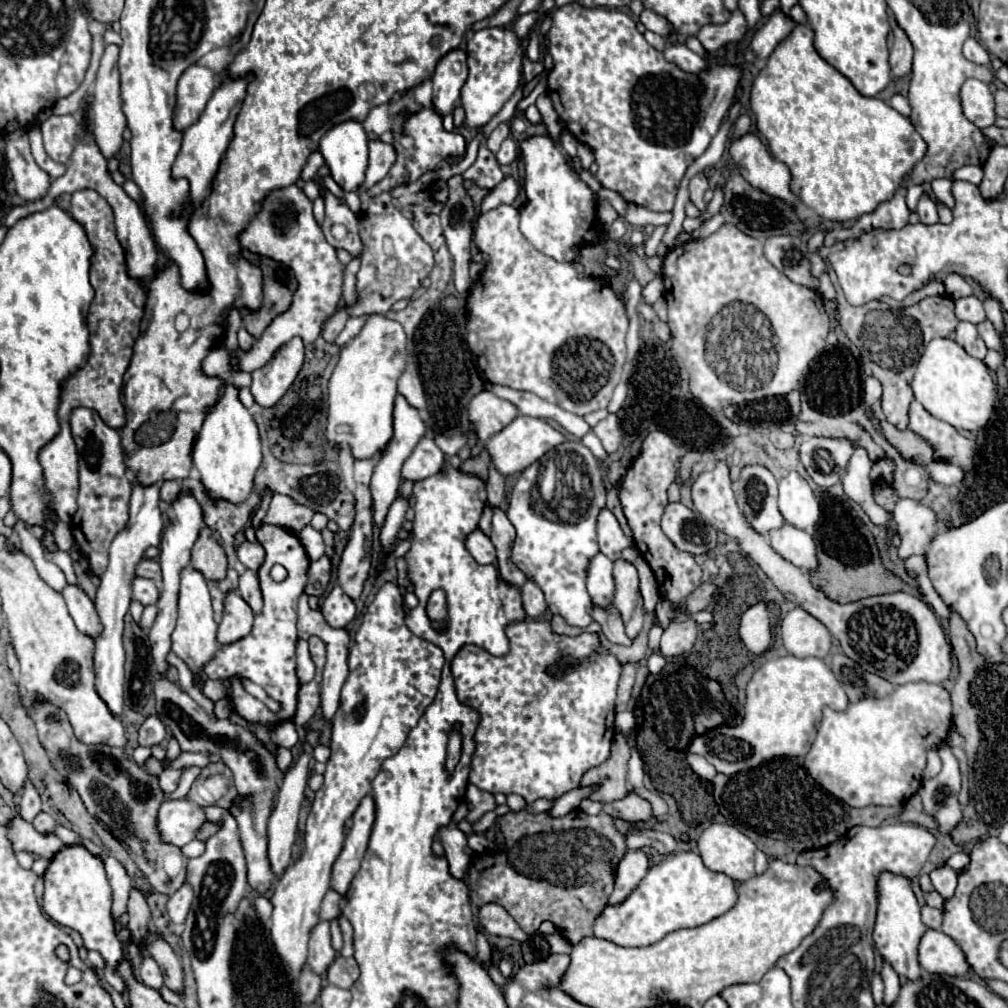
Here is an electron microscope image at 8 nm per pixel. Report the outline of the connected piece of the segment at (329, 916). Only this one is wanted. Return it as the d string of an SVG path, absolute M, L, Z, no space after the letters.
M329 888L327 894L325 894L325 898L323 898L319 918L321 920L333 920L337 916L337 912L339 912L339 900L341 900L341 894L335 892L333 888Z

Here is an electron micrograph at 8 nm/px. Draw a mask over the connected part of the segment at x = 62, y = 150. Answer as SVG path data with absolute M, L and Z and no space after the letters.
M49 116L41 124L45 150L55 162L65 164L69 160L77 142L77 128L75 116Z

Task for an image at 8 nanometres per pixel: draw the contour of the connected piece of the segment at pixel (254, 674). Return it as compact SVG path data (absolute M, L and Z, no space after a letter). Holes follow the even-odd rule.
M263 524L255 530L257 542L265 548L265 562L257 570L259 574L259 584L263 592L263 610L255 618L253 630L249 636L229 644L227 648L221 648L217 656L205 666L205 674L209 678L233 678L231 686L231 700L239 716L243 716L249 722L263 722L269 726L275 726L279 722L291 720L295 710L297 710L297 690L299 690L299 678L295 674L295 646L297 646L297 600L305 590L307 584L307 570L309 570L309 556L299 542L299 538L275 524ZM275 564L281 564L287 570L287 578L281 582L275 582L271 578L271 568ZM241 678L247 678L259 686L265 688L265 692L281 704L281 712L271 712L263 702L247 694L243 684L239 682Z

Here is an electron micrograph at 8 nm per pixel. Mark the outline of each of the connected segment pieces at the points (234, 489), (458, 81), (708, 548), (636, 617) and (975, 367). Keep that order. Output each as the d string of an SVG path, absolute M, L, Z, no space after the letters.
M227 384L221 400L211 408L209 416L203 422L203 428L201 428L201 432L199 432L199 436L197 436L195 444L193 444L193 464L199 470L201 482L203 482L203 486L205 486L211 500L225 500L225 502L231 502L231 504L237 506L239 502L245 502L247 496L253 490L253 478L255 478L255 472L257 472L257 468L261 464L259 430L257 430L257 424L255 424L253 416L239 402L237 388L233 388L231 384Z
M463 48L445 54L433 74L433 106L439 116L447 116L459 100L467 80L467 54Z
M669 504L665 508L661 528L665 536L675 544L677 550L687 554L711 554L717 550L717 530L709 526L703 518L699 522L697 514L683 504Z
M619 558L615 560L615 608L625 624L625 634L635 638L643 626L643 598L639 592L639 576L631 562Z
M935 338L929 342L925 354L917 364L917 372L911 388L915 400L921 402L931 416L951 424L957 430L983 428L995 410L997 392L989 370L981 360L969 356L951 338Z

